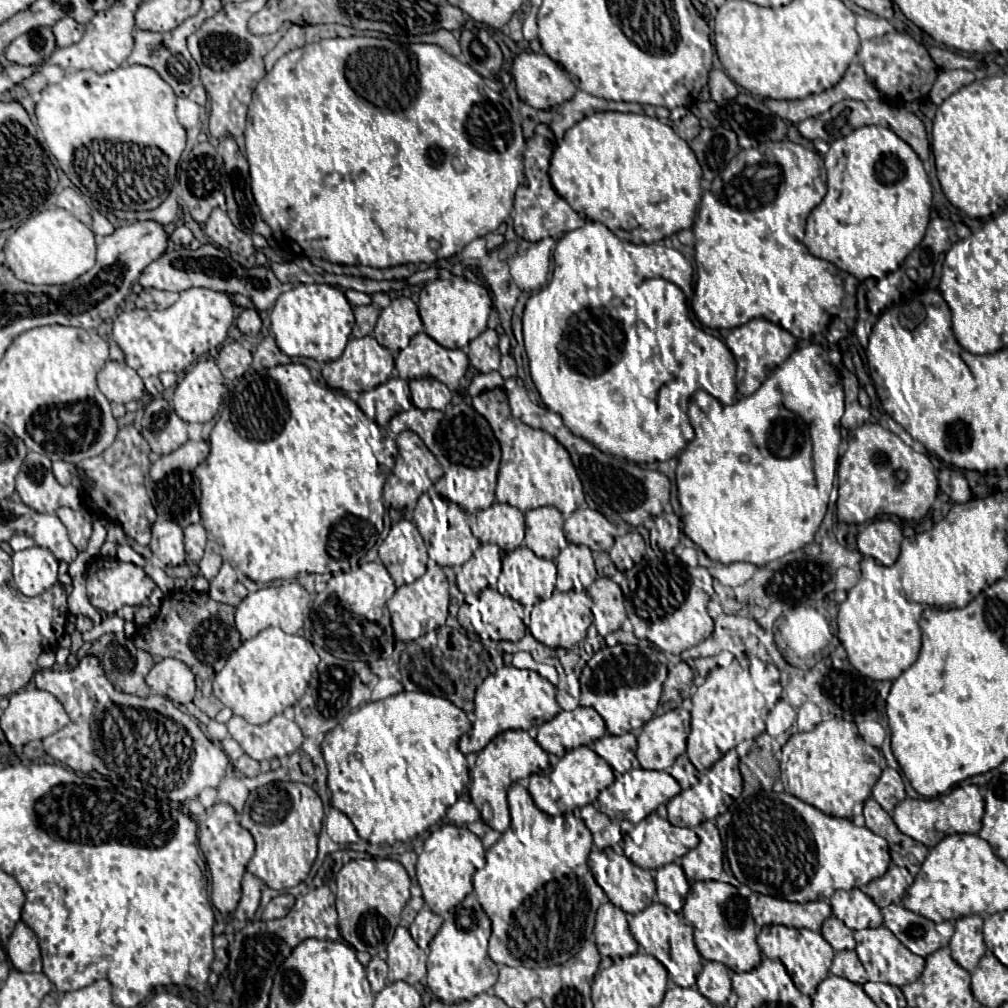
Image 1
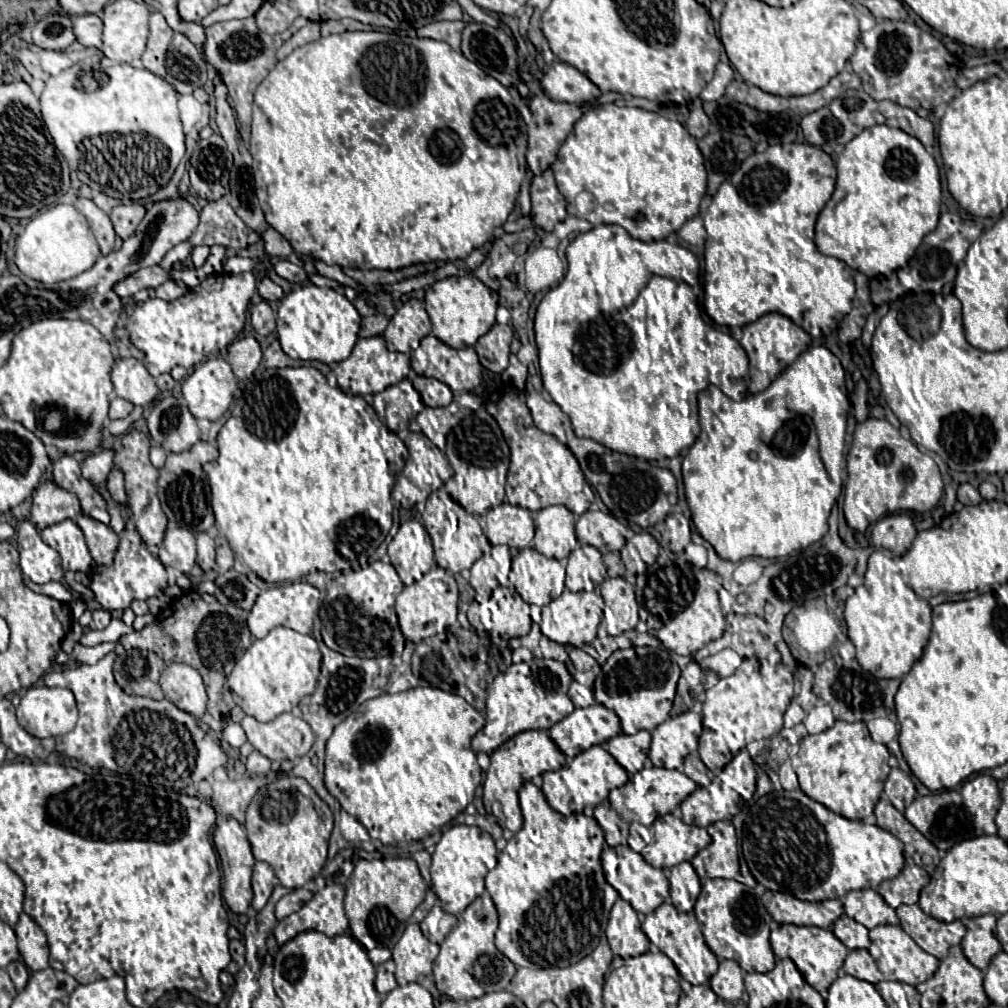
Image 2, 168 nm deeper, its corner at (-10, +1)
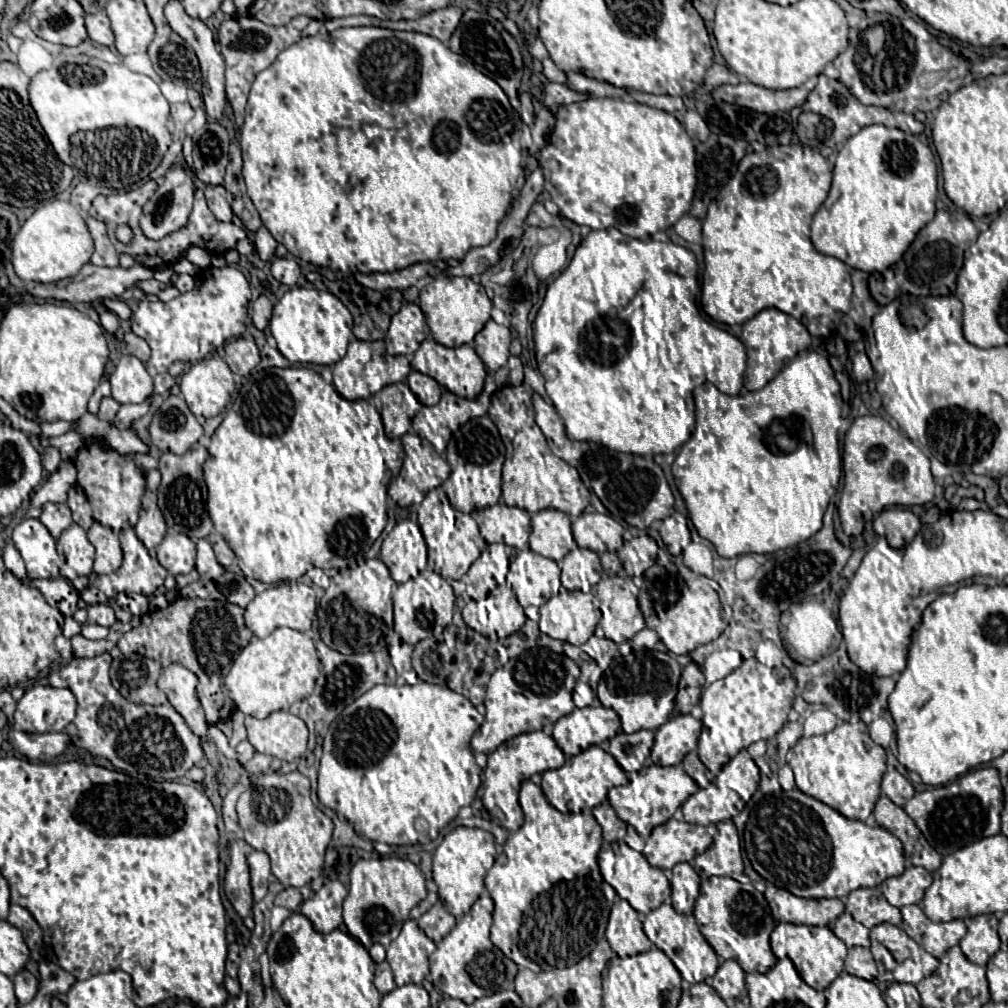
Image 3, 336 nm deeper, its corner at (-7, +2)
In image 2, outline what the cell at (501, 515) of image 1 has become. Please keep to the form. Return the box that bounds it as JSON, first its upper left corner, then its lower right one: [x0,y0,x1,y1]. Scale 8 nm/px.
[485,503,533,549]

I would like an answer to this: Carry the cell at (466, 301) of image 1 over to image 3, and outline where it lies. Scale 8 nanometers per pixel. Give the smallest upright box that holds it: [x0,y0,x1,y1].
[420,276,492,348]

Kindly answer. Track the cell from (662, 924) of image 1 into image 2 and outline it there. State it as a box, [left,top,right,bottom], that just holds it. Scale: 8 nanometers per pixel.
[641,903,719,985]

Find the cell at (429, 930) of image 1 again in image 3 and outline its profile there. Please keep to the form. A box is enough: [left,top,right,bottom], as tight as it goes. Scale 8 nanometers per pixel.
[418,902,456,944]

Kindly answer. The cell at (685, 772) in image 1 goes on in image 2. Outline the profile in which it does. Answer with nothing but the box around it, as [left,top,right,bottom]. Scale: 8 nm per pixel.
[685,753,711,785]

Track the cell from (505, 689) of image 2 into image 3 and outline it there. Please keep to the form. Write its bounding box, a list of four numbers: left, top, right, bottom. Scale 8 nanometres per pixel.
[472,648,578,754]

